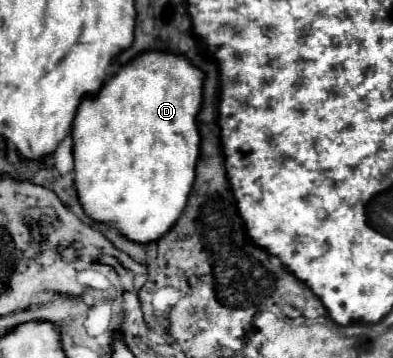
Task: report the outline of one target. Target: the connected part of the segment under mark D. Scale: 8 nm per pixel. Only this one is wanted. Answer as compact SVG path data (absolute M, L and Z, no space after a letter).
M143 51L111 75L95 95L83 97L73 121L73 157L77 195L91 219L117 225L135 243L155 241L175 225L195 181L201 145L197 115L203 101L203 79L205 73L185 55Z

